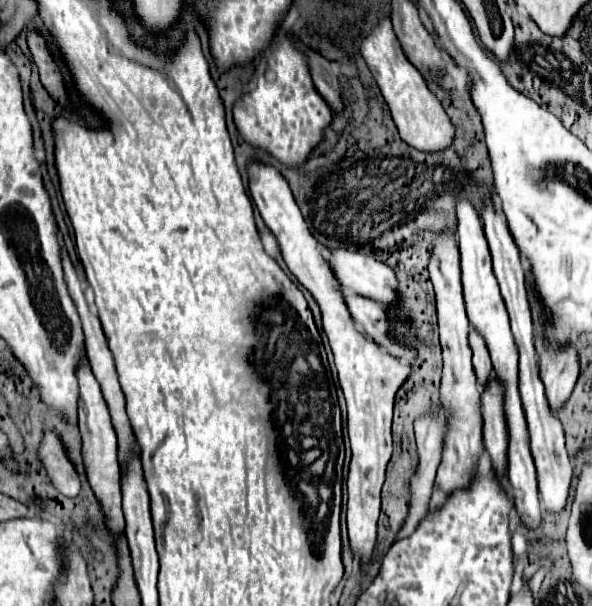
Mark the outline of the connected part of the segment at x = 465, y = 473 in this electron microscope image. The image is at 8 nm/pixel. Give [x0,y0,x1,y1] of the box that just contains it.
[428,227,482,495]

